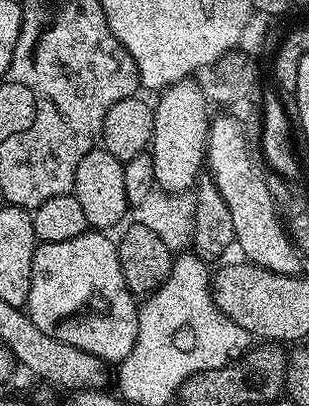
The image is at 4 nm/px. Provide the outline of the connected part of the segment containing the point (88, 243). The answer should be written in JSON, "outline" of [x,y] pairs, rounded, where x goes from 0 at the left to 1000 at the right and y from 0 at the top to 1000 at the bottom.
{"outline":[[[278,571],[243,591],[129,599],[100,640],[87,771],[126,818],[269,857],[343,897],[385,897],[437,842],[450,744],[398,690],[379,601],[353,581]]]}

